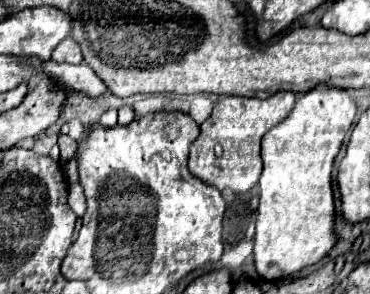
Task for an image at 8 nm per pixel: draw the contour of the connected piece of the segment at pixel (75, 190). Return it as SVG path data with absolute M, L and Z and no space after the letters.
M79 182L69 186L69 206L77 216L83 216L83 212L85 212L85 194L83 194L83 188L81 188Z

